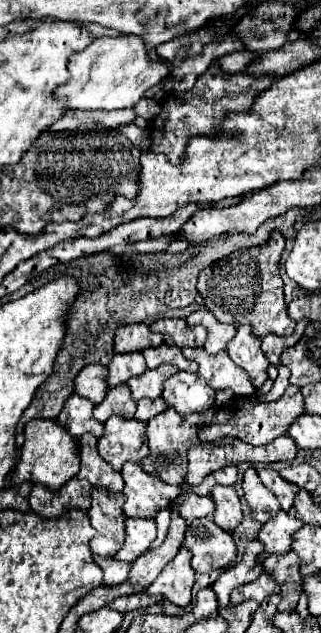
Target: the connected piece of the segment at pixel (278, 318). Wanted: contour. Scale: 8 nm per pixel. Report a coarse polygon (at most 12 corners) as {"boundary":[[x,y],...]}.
{"boundary":[[285,237],[235,251],[199,273],[221,323],[291,335],[279,259]]}

